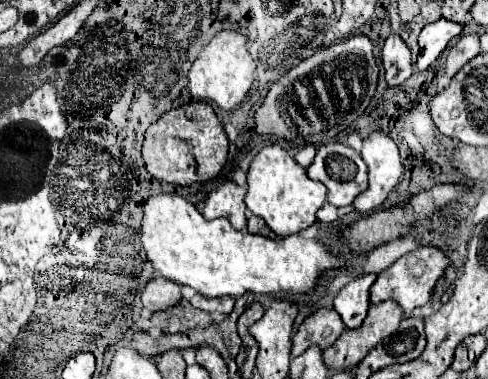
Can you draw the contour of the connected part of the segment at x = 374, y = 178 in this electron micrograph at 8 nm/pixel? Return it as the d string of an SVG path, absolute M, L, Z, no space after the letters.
M372 132L362 146L362 160L368 166L368 190L354 200L354 208L362 214L382 206L404 174L398 146L382 132Z

